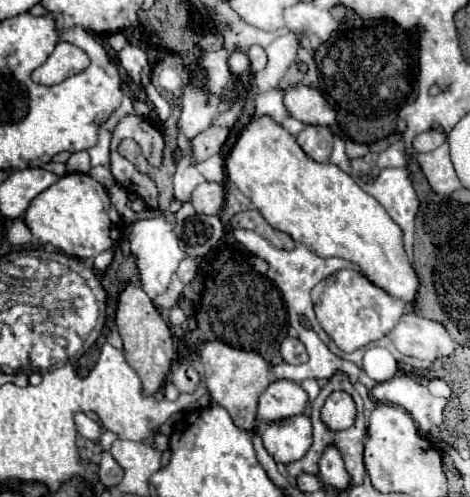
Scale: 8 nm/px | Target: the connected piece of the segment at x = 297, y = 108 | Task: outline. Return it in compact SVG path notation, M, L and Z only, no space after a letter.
M297 85L285 93L285 107L291 117L305 125L335 125L335 109L321 91Z

